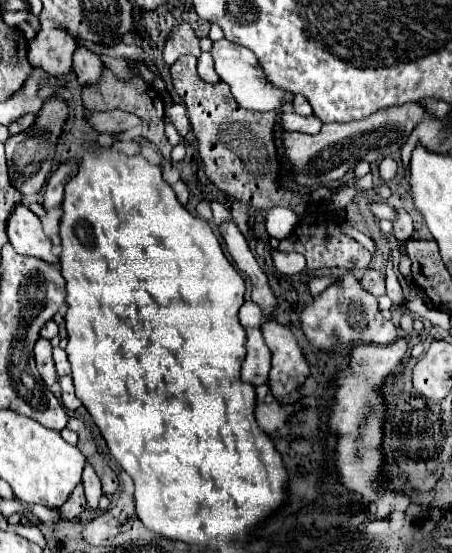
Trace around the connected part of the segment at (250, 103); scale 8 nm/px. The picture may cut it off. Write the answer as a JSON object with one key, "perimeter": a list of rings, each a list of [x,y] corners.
{"perimeter":[[[223,39],[223,41],[213,43],[211,55],[215,59],[215,69],[221,81],[225,81],[231,87],[231,93],[241,107],[251,109],[251,111],[277,111],[277,113],[283,109],[291,109],[291,105],[285,101],[285,89],[275,87],[265,77],[261,65],[257,65],[257,57],[249,49]]]}

